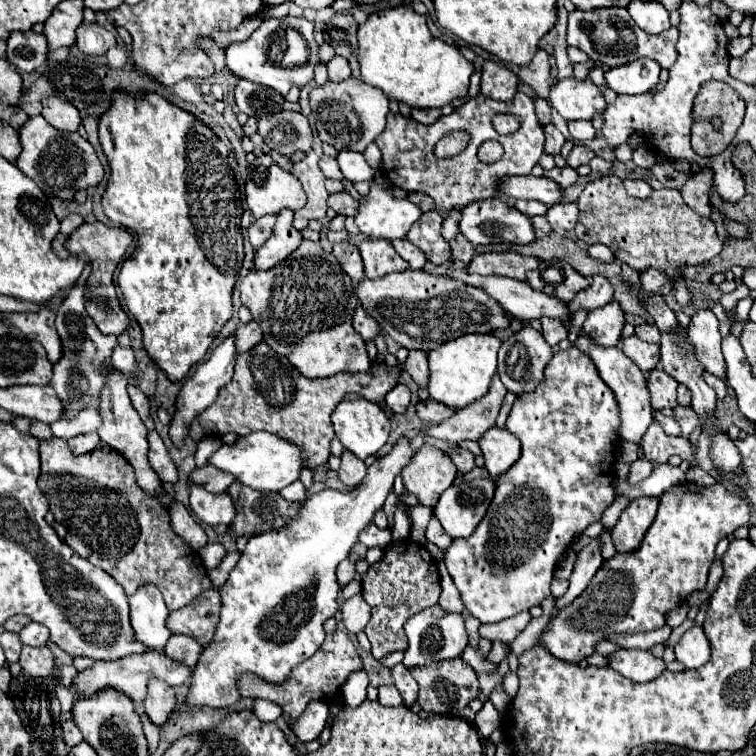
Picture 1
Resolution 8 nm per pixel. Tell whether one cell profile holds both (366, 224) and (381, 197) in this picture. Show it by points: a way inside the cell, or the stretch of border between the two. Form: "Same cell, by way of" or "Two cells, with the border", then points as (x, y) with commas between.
Same cell, by way of (380, 212)

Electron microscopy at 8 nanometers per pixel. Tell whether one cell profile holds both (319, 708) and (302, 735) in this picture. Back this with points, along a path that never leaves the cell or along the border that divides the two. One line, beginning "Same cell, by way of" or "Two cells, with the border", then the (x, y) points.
Same cell, by way of (316, 721)

